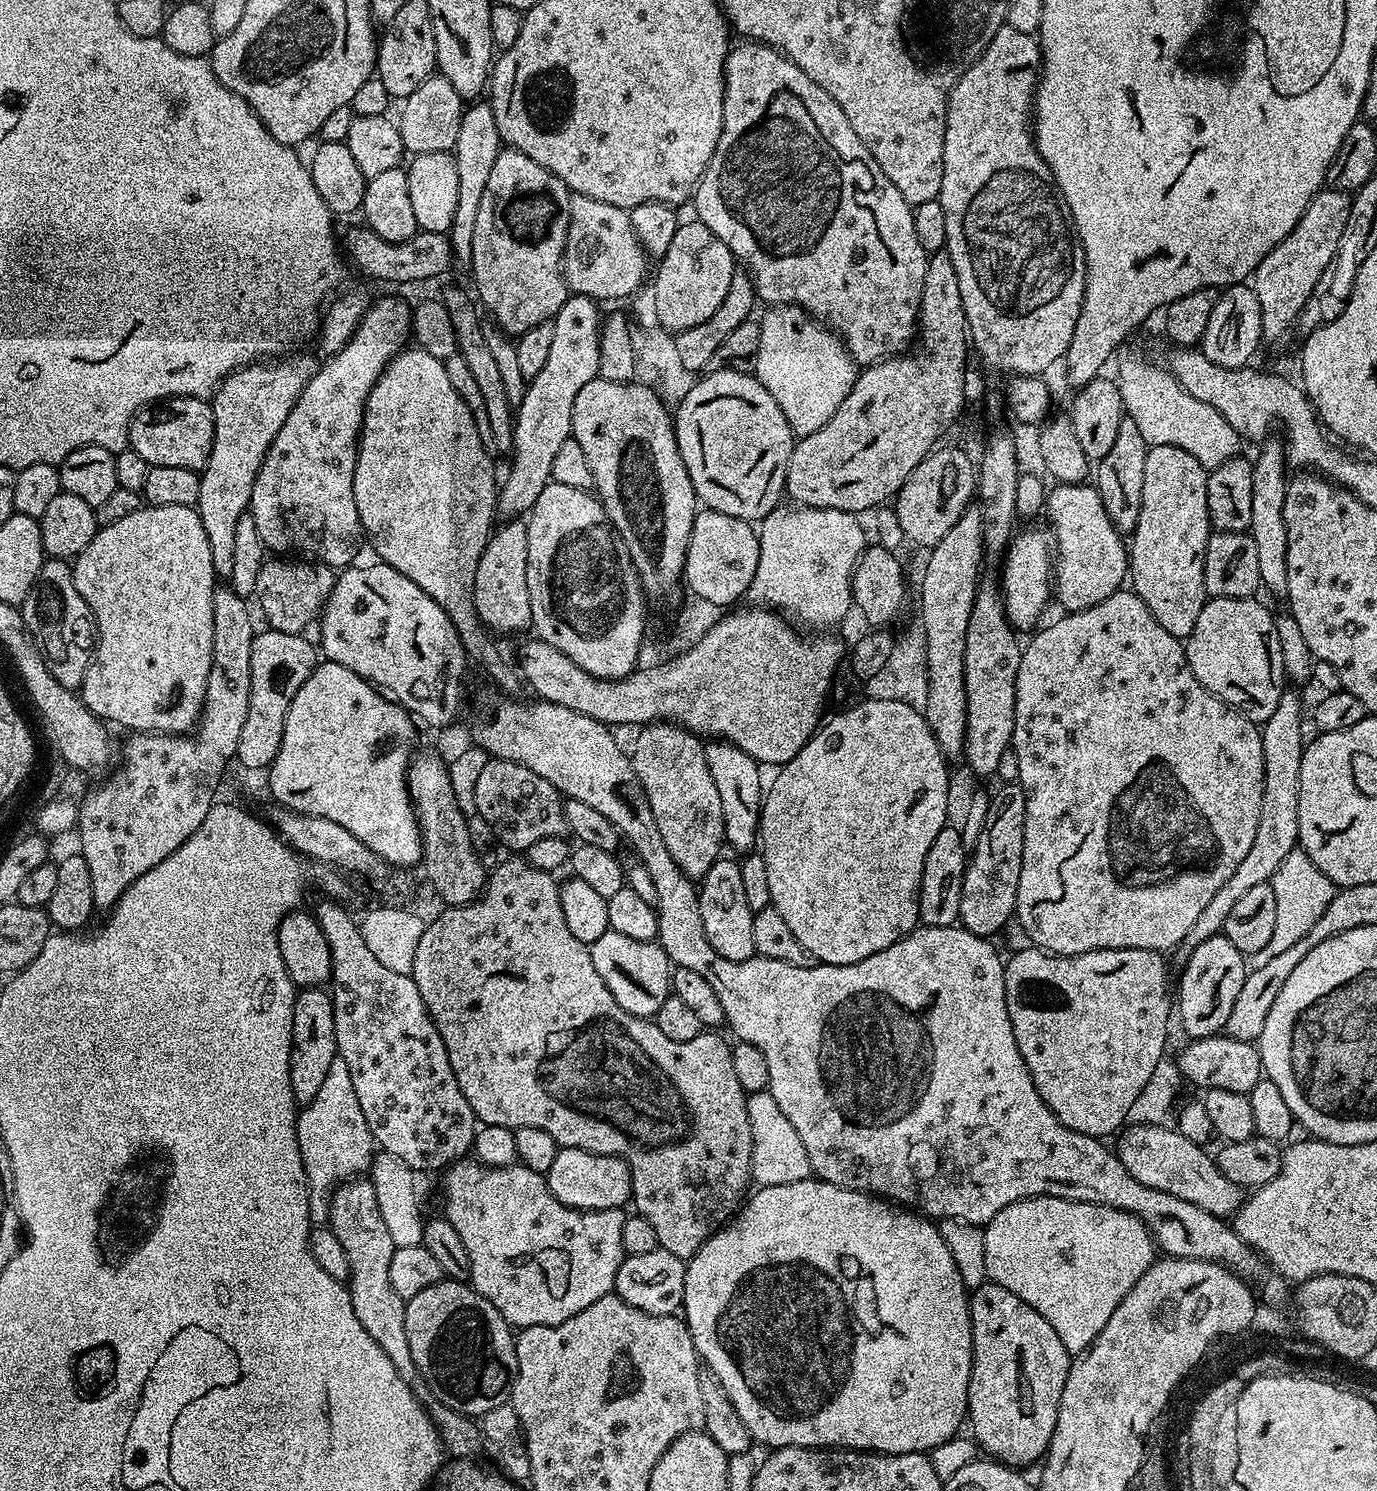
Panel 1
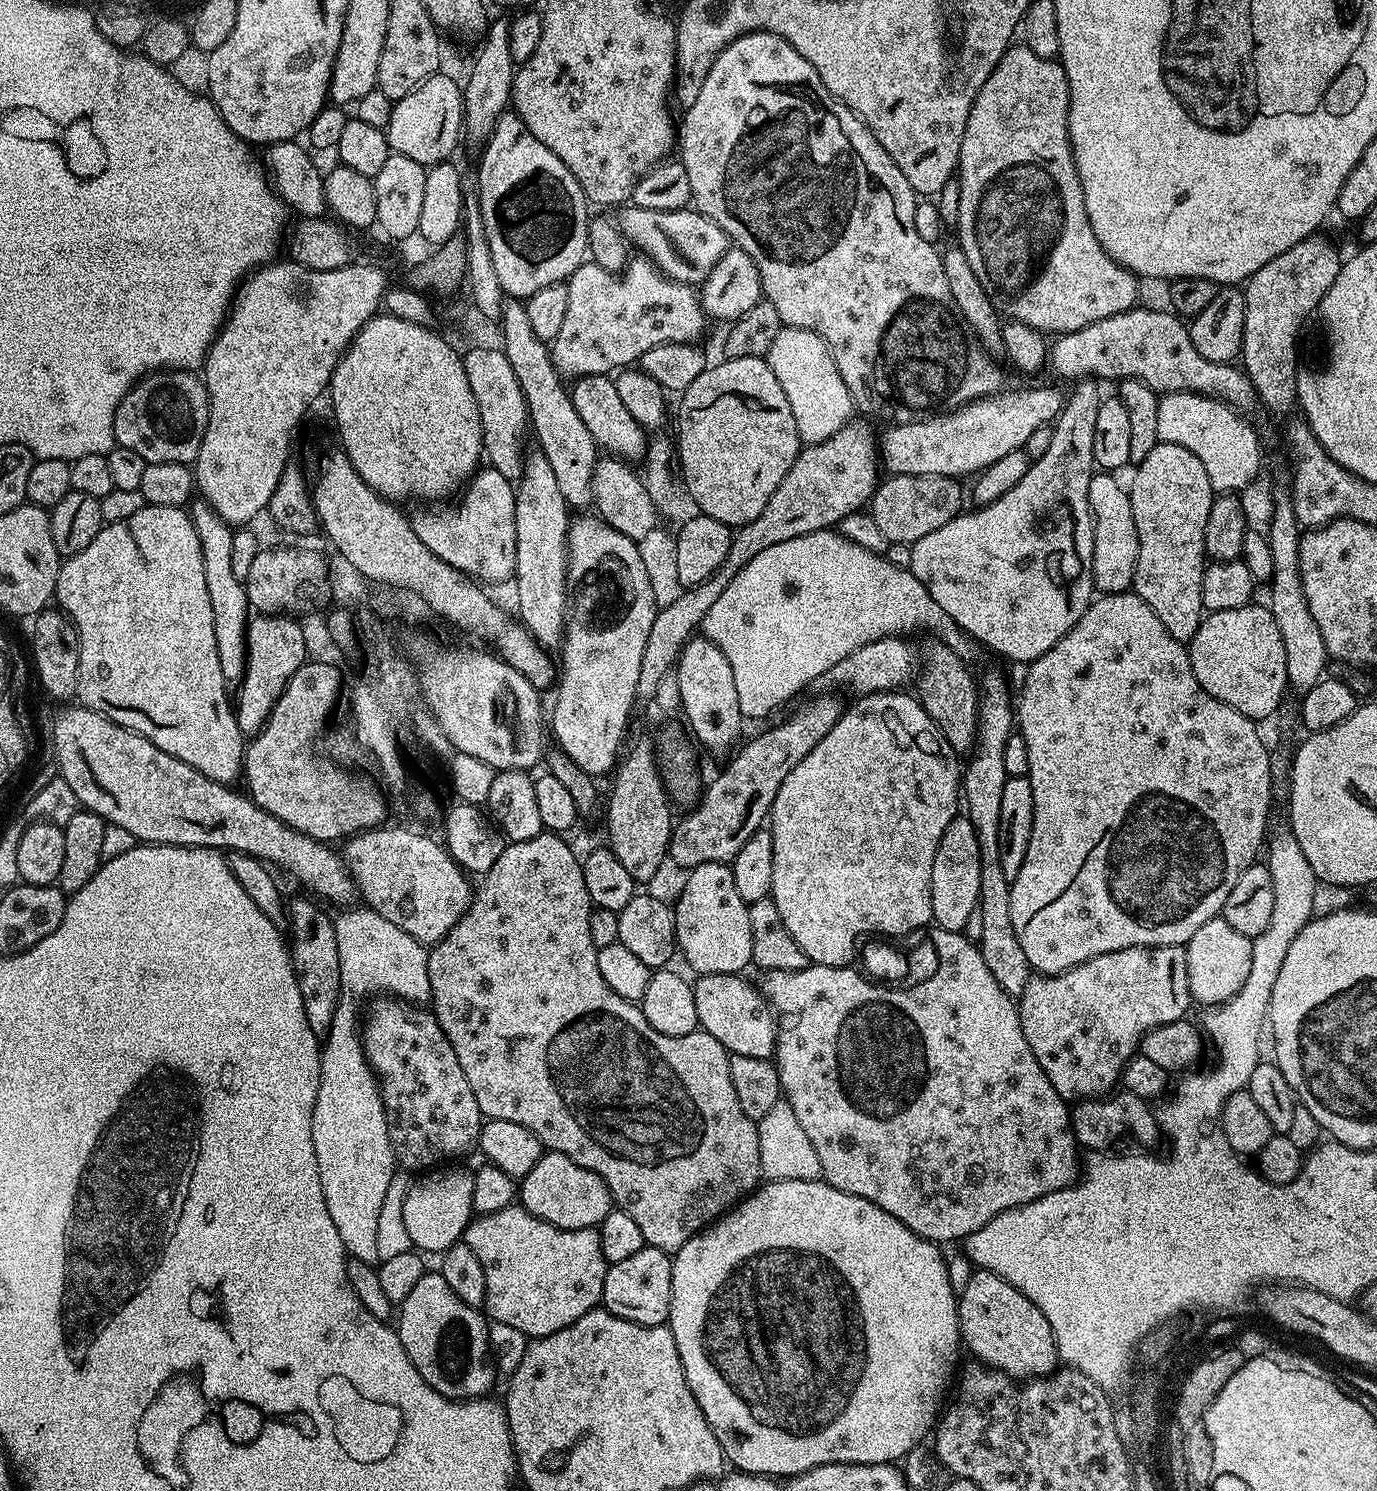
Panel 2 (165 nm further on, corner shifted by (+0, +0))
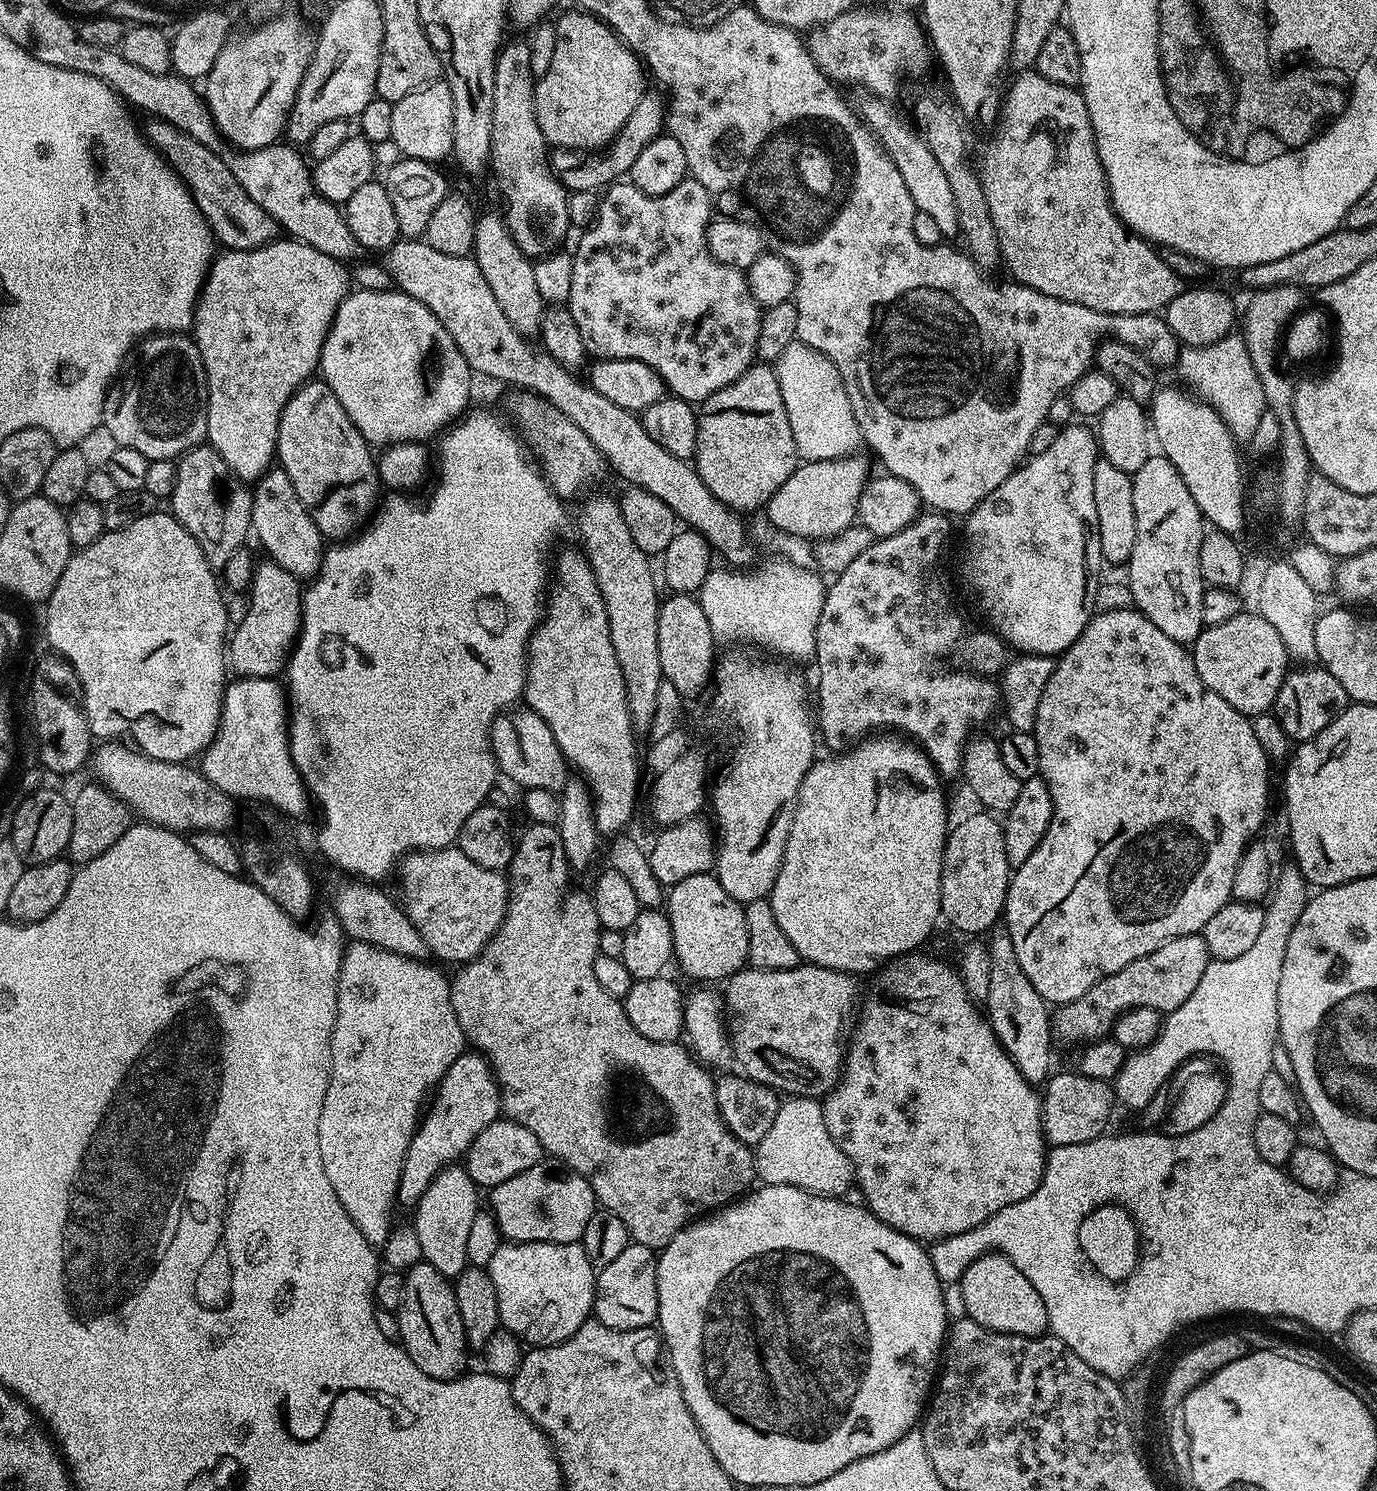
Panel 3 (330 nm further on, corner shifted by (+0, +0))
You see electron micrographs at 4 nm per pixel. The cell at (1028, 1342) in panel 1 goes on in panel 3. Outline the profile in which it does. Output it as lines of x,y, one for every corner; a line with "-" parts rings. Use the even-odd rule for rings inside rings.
986,1252
979,1256
962,1274
958,1281
962,1290
962,1302
966,1302
967,1319
978,1322
995,1332
1015,1336
1042,1336
1049,1331
1046,1306
1030,1286
1026,1274
1014,1266
999,1252

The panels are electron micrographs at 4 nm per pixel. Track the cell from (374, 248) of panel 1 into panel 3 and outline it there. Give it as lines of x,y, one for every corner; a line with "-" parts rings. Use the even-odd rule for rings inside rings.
153,119
151,123
146,131
147,139
188,187
188,193
210,226
212,239
217,245
234,252
245,252
271,244
281,235
282,229
276,220
270,218
270,214
266,214
266,210
262,210
262,206
258,206
258,202
254,202
254,198
250,198
242,186
238,186
238,178
230,174
219,151
202,146
202,142
190,138
164,120

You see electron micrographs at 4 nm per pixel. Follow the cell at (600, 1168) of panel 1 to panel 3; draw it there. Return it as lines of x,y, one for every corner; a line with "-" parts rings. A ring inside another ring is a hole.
548,1163
552,1164
530,1166
530,1170
522,1170
522,1174
514,1174
514,1178
506,1178
506,1182
491,1189
490,1211
505,1241
574,1244
583,1237
586,1222
597,1212
598,1201
590,1182
563,1163

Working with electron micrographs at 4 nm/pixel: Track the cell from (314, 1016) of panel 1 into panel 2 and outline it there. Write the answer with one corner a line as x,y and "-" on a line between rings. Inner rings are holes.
296,896
286,904
286,932
290,937
290,955
296,968
298,984
304,995
304,1009
310,1030
318,1034
327,1033
334,1018
336,1003
340,1001
340,963
338,942
333,917
327,916
319,903
-
309,900
309,901
308,901
-
316,903
316,904
311,904
-
292,935
292,940
291,936

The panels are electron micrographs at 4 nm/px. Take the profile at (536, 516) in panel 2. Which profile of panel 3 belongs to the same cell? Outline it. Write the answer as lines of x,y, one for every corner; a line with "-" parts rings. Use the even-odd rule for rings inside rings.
576,552
562,553
556,560
556,568
554,564
554,579
546,596
542,619
528,640
528,670
522,700
538,714
538,718
542,718
542,722
546,722
546,726
550,726
550,734
554,734
554,742
558,742
565,761
580,771
577,772
579,779
591,790
596,807
597,833
604,835
605,832
608,838
612,838
623,833
620,831
632,820
636,791
640,788
642,760
636,757
638,733
632,727
622,666
618,664
614,642
610,642
606,602
602,598
602,590
598,590
588,557

